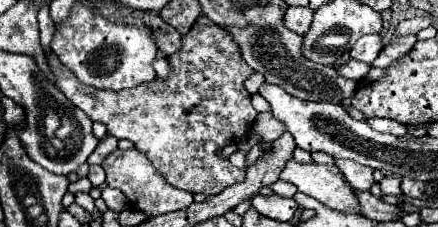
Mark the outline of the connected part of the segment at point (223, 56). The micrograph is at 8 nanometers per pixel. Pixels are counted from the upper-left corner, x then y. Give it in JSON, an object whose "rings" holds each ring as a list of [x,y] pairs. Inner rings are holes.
{"rings":[[[200,16],[188,34],[182,36],[182,48],[166,58],[170,64],[170,72],[166,78],[156,78],[148,84],[140,84],[136,88],[126,88],[120,92],[112,90],[98,90],[94,86],[82,84],[60,60],[54,52],[48,54],[48,66],[56,78],[56,88],[64,92],[64,96],[84,110],[92,120],[104,122],[108,128],[108,134],[116,138],[126,138],[134,142],[144,156],[152,162],[152,166],[166,178],[166,182],[174,188],[188,190],[192,194],[204,192],[208,196],[220,194],[224,188],[242,182],[246,178],[246,172],[232,166],[226,158],[220,156],[220,150],[228,144],[238,144],[250,130],[256,118],[256,110],[250,104],[250,94],[244,88],[244,80],[254,72],[242,58],[240,48],[234,40],[234,36],[216,26],[206,16]]]}

